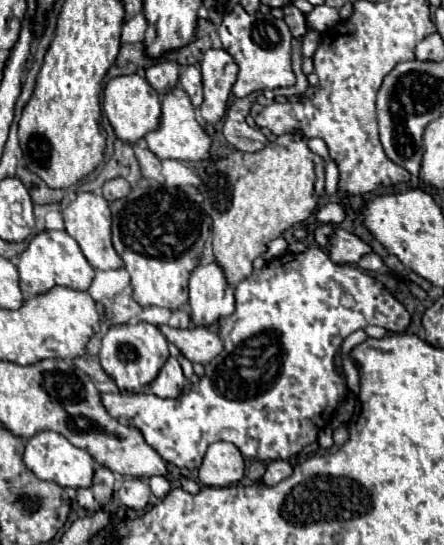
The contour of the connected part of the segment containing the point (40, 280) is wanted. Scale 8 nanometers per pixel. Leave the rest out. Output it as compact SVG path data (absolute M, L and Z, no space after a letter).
M41 231L29 241L27 249L19 257L19 277L25 299L31 299L35 295L47 293L57 285L77 291L87 291L95 277L95 269L89 265L77 241L67 231Z

